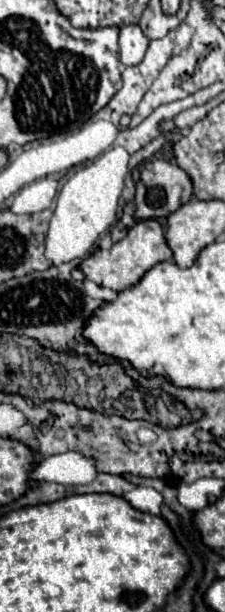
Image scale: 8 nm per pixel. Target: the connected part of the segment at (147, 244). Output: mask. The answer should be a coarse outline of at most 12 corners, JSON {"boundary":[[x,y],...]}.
{"boundary":[[156,219],[138,221],[108,251],[78,269],[100,287],[132,287],[170,261]]}

